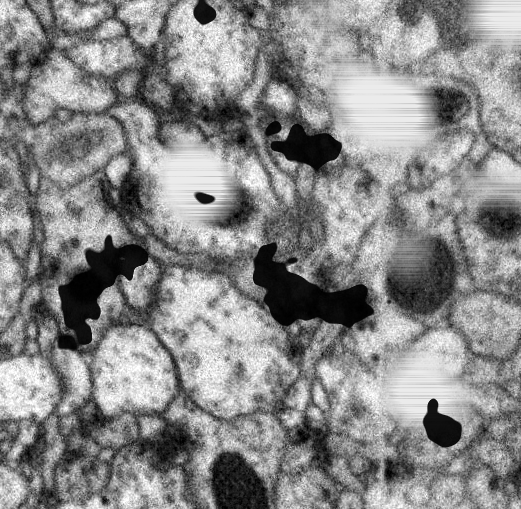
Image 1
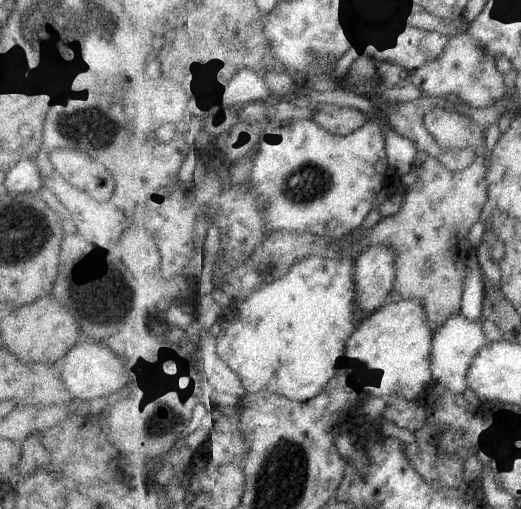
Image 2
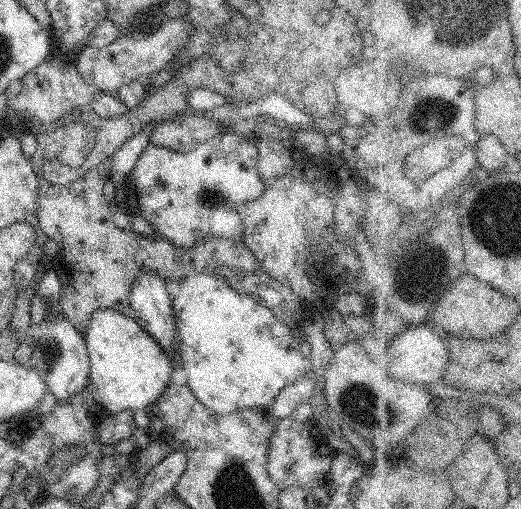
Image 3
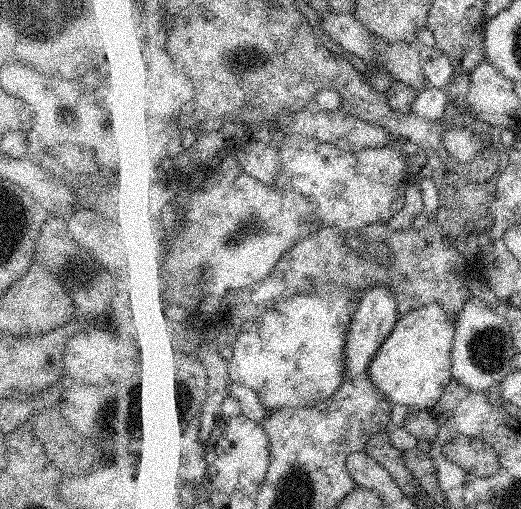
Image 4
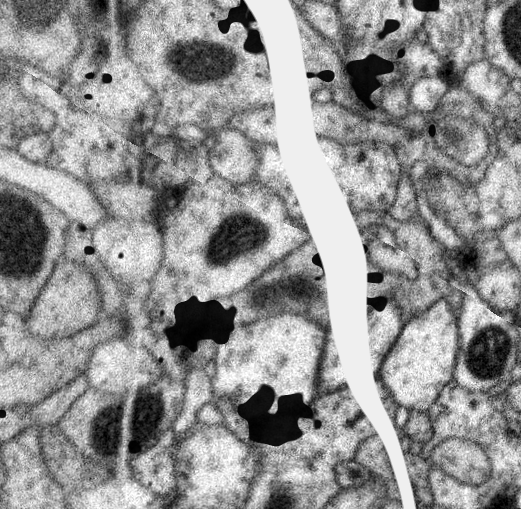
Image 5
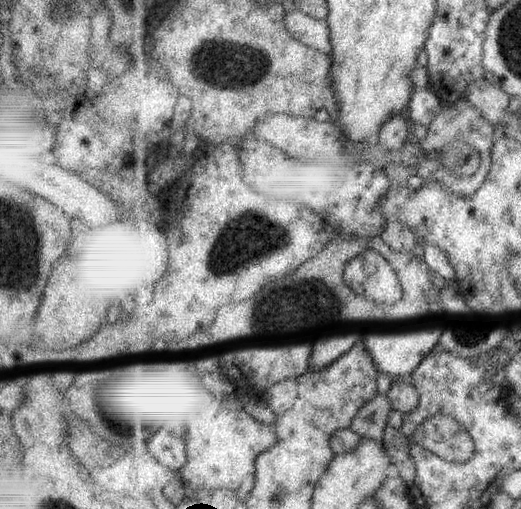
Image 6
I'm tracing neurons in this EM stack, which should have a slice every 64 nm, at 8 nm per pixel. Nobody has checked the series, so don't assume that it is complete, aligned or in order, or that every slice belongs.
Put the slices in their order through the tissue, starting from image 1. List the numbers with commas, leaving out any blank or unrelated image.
1, 2, 3, 4, 5, 6

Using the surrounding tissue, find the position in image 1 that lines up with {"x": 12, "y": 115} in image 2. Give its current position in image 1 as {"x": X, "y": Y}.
{"x": 508, "y": 99}

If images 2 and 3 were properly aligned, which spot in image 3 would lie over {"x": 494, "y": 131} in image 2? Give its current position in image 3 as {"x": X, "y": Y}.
{"x": 26, "y": 147}

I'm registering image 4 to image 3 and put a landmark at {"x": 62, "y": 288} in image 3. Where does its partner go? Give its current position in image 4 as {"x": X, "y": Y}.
{"x": 472, "y": 287}

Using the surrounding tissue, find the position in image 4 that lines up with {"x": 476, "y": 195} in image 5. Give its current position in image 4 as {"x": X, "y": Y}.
{"x": 488, "y": 203}

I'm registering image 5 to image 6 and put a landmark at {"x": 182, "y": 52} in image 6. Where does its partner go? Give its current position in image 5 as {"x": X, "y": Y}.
{"x": 151, "y": 47}

